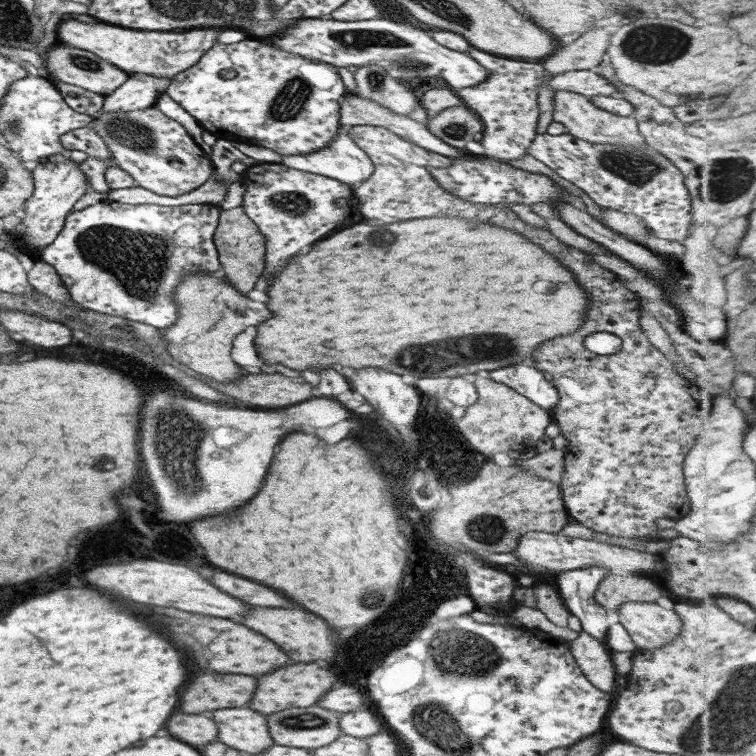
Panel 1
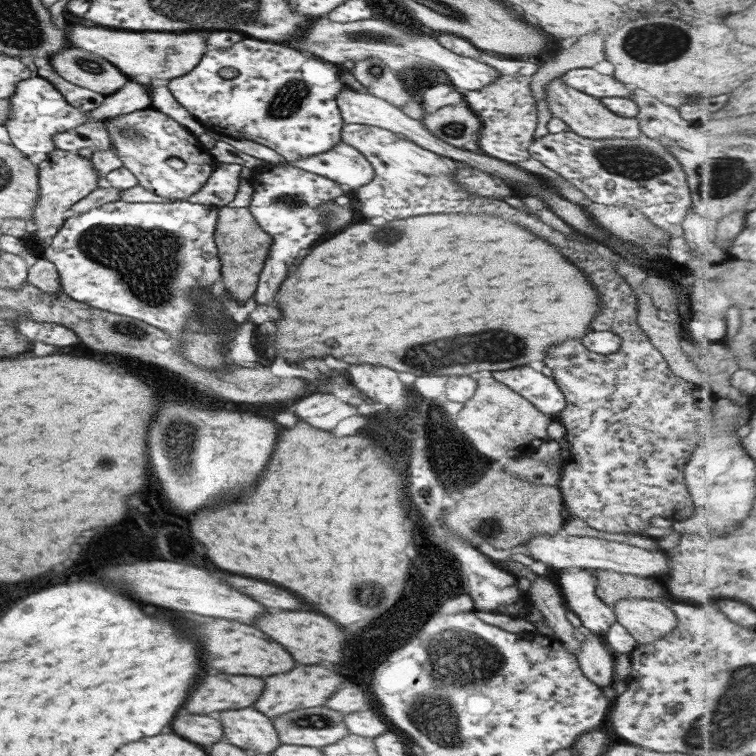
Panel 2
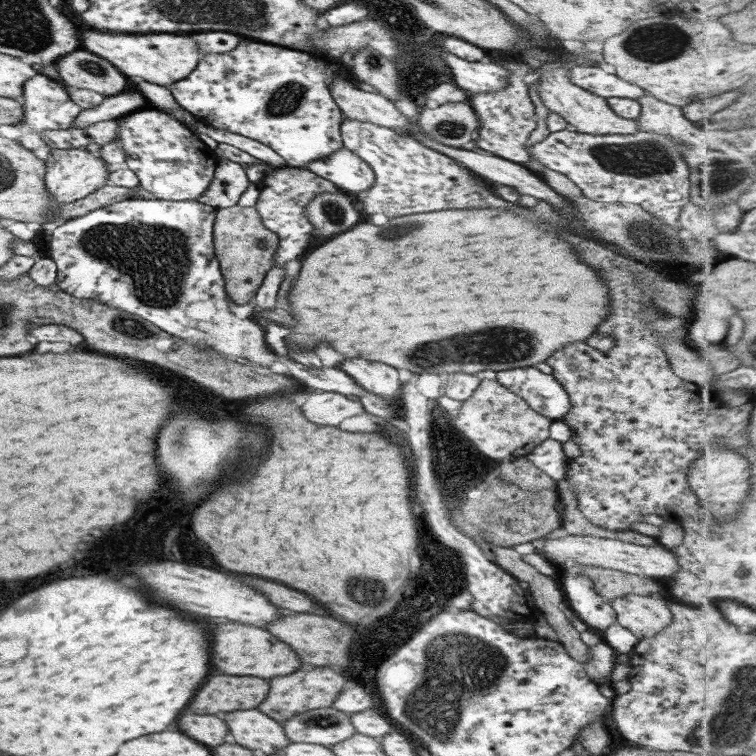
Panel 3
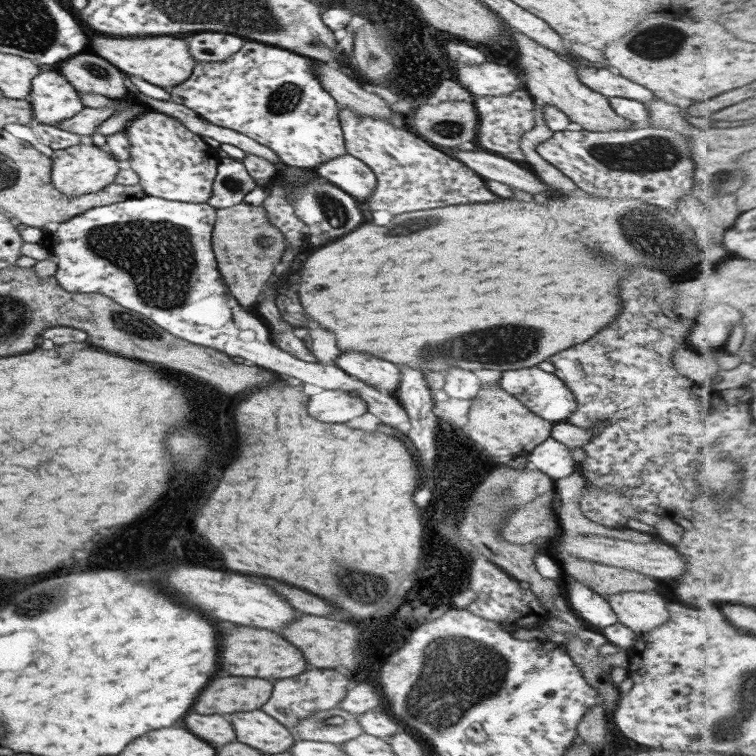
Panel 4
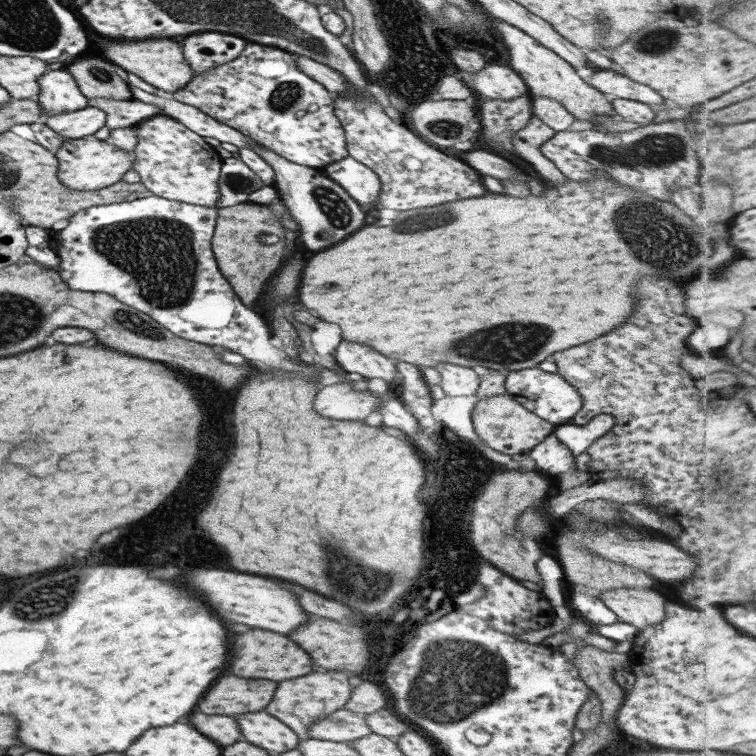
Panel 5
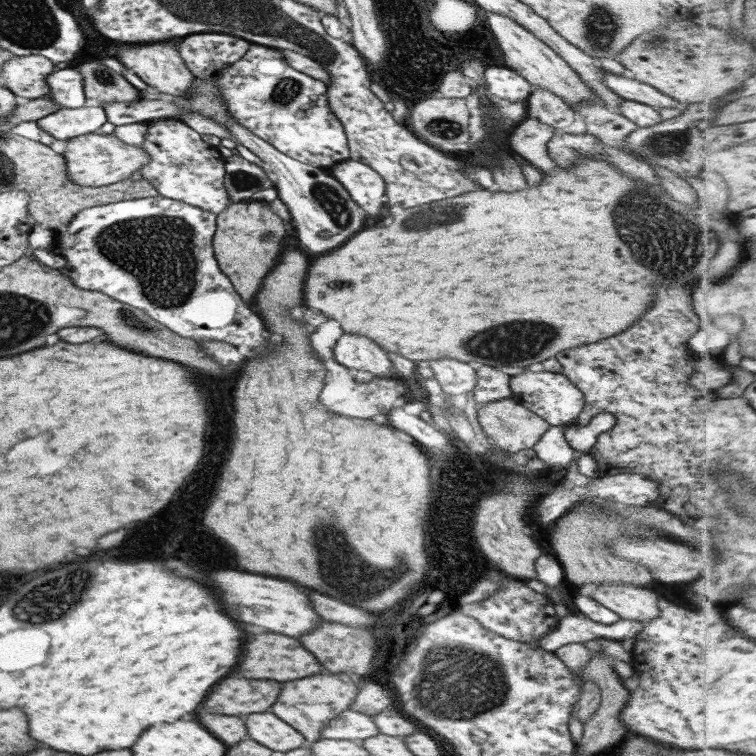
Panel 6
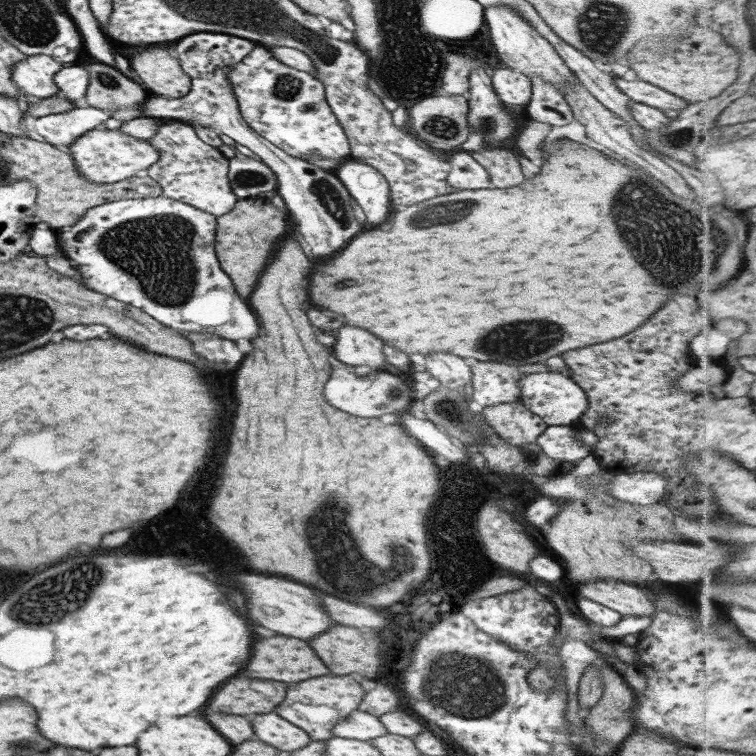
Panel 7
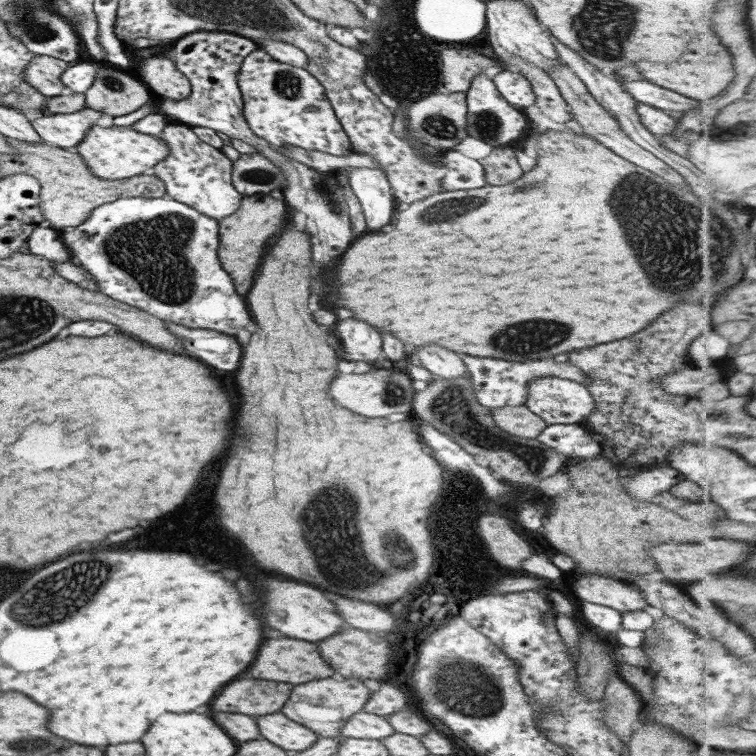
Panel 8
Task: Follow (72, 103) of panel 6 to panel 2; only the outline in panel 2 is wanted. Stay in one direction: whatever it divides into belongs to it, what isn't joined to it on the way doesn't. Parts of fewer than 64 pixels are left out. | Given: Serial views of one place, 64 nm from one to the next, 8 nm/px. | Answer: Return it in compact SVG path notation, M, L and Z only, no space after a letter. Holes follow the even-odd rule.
M35 75L16 83L16 93L10 100L10 113L4 121L10 143L28 159L34 154L49 155L57 150L54 136L88 122L88 115L66 102L62 92L49 80Z

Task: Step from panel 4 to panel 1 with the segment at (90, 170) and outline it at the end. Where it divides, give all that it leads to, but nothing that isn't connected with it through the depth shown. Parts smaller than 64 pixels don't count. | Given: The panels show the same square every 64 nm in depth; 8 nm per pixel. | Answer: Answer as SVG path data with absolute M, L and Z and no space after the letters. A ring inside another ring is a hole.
M67 153L43 160L34 168L31 176L34 180L34 193L26 200L21 226L12 236L24 253L33 255L32 251L39 251L54 242L64 226L65 217L74 210L79 198L88 191L90 182L80 171L79 164L72 162Z

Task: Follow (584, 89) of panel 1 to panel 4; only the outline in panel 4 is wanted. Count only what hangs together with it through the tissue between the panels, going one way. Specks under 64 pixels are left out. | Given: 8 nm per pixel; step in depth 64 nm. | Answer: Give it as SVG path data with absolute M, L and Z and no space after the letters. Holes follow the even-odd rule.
M606 64L598 67L579 69L578 80L584 86L588 86L590 90L599 92L602 96L607 96L608 99L612 99L613 97L629 98L630 100L647 103L657 98L654 96L654 92L641 84L636 84L625 76L620 76L620 74L613 74L607 69Z

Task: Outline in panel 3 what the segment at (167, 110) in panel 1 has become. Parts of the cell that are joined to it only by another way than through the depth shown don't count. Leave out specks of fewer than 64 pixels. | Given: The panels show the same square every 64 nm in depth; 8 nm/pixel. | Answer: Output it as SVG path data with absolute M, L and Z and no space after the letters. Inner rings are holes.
M146 80L136 84L134 83L133 85L137 87L138 91L140 91L144 97L146 97L149 107L171 111L170 114L178 119L178 121L187 125L190 130L196 131L195 124L197 118L183 109L178 102L175 101L170 89L165 86L160 86L160 84L146 82Z

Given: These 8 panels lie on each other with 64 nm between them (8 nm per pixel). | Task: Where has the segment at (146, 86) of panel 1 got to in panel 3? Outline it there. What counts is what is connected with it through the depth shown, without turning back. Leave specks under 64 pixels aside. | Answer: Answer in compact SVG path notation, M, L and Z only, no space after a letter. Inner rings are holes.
M128 82L128 87L122 93L105 97L104 101L91 109L82 109L76 116L72 128L84 128L104 120L114 120L127 113L140 111L148 107L146 97L138 91L137 87Z

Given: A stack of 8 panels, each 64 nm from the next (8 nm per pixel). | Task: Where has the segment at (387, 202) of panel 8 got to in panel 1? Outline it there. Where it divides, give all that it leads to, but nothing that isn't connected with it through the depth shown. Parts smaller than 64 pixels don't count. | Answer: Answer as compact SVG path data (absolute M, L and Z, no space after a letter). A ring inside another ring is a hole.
M341 125L338 133L336 133L336 137L319 152L298 154L297 156L282 156L281 164L298 171L310 172L311 174L340 180L343 184L351 188L357 187L374 173L375 167L372 160L352 140L346 127L345 125Z

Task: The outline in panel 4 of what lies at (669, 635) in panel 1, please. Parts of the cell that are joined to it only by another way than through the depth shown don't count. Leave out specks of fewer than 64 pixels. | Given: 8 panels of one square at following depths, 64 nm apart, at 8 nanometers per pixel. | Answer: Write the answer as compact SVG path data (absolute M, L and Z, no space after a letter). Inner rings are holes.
M656 590L618 592L605 599L617 614L617 623L630 628L638 638L669 620L668 602Z

